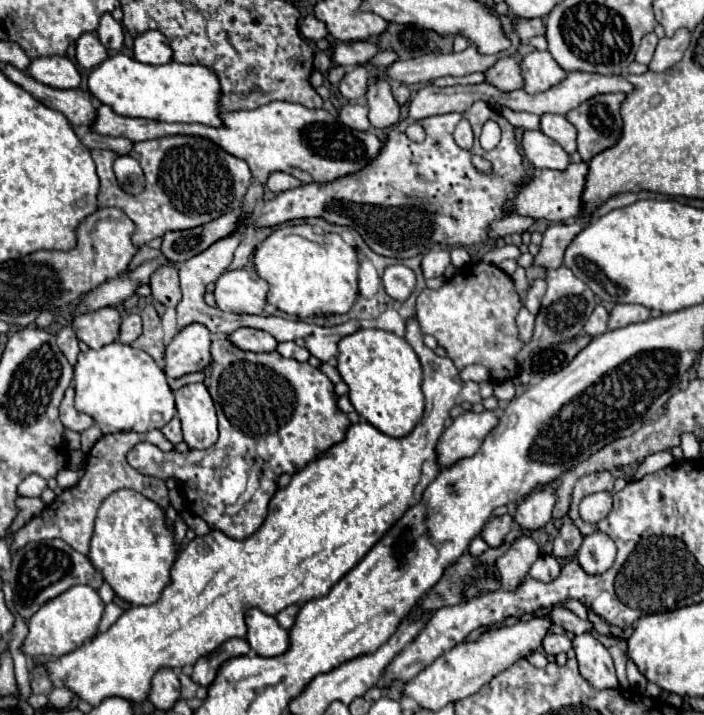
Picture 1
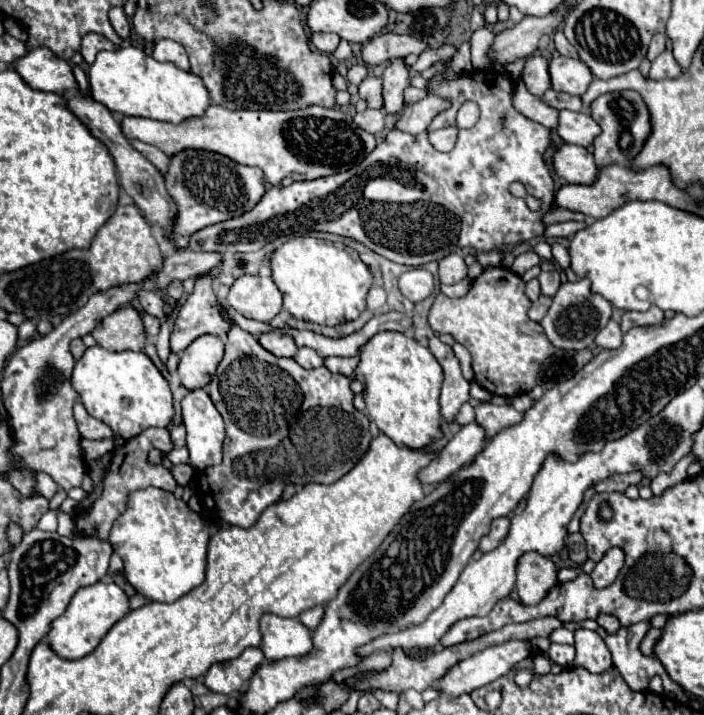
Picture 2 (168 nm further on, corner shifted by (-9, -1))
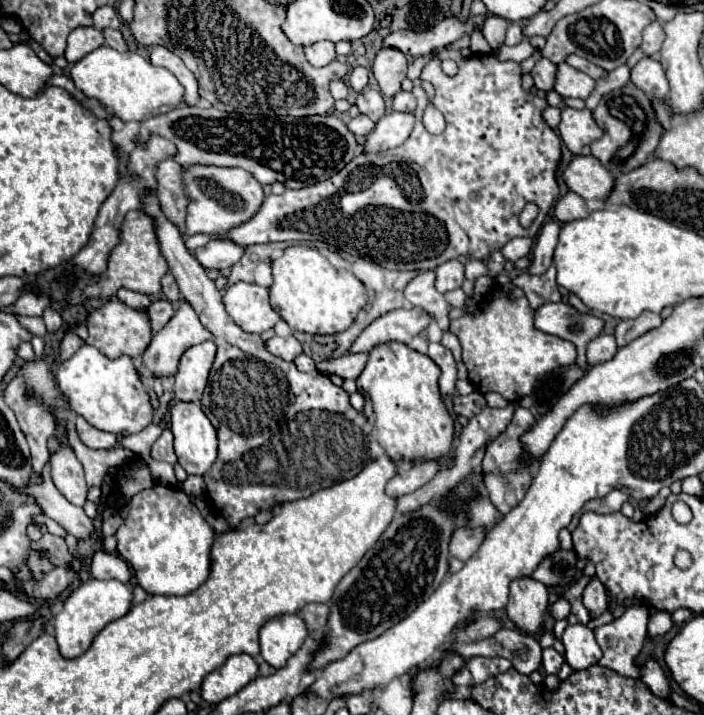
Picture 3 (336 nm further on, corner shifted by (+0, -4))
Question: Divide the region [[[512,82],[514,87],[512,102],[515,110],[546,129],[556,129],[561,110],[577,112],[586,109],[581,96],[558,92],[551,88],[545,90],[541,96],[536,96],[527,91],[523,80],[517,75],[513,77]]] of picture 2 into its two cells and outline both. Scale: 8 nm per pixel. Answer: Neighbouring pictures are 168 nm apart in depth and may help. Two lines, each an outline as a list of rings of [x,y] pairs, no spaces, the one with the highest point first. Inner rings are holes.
[[[517,75],[513,77],[514,92],[512,95],[513,107],[517,112],[522,113],[530,121],[540,123],[546,129],[556,129],[558,125],[558,115],[560,111],[549,108],[540,96],[532,95],[527,91],[523,80]]]
[[[551,88],[545,90],[545,93],[542,93],[540,98],[549,108],[557,109],[560,112],[561,110],[577,112],[586,109],[581,96],[558,92]]]

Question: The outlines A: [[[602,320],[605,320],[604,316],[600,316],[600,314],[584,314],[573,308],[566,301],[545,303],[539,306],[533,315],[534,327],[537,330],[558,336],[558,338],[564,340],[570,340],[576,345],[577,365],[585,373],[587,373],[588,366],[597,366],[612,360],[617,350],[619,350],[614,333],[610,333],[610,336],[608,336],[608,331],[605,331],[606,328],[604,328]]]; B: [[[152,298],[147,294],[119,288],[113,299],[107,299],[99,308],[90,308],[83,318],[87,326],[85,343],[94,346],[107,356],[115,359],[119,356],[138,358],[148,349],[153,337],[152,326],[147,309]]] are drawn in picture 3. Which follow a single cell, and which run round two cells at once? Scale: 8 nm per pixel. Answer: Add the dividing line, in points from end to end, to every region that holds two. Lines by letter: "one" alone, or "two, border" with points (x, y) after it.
A: two, border (605, 331), (600, 332), (586, 345), (585, 355), (588, 365)
B: two, border (114, 298), (136, 309), (146, 310)

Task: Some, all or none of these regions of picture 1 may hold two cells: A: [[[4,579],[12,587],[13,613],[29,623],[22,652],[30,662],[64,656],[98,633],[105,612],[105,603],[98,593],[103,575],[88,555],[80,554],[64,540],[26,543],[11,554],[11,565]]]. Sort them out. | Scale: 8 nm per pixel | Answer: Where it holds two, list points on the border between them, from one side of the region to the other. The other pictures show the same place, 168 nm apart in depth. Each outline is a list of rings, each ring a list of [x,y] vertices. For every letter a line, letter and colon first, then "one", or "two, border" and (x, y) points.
A: two, border (97, 590), (85, 583), (75, 583), (46, 601), (29, 618), (29, 621)

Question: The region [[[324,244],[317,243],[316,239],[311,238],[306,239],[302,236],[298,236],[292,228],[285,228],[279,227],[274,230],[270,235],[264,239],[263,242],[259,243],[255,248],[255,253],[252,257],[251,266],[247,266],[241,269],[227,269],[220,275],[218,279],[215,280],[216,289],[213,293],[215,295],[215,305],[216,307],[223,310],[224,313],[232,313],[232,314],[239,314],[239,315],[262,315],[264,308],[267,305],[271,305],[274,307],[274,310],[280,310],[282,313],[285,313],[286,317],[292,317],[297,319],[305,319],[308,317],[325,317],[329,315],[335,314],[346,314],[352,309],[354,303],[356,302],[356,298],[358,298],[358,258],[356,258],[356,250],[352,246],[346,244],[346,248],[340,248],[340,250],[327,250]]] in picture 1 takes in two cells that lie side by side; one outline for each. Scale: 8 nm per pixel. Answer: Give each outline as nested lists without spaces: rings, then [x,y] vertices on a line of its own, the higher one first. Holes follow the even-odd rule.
[[[279,227],[255,248],[251,266],[267,282],[267,303],[286,317],[305,319],[346,314],[358,298],[358,258],[346,244],[340,250],[327,250],[316,239],[298,236],[292,228]]]
[[[254,268],[227,269],[215,280],[216,307],[224,313],[262,315],[269,286]]]

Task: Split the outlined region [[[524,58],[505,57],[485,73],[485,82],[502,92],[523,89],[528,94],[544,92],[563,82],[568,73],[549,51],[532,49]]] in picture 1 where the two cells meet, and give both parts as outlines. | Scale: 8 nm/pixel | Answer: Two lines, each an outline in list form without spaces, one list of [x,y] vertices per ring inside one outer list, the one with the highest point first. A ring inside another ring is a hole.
[[[532,49],[530,52],[532,54],[518,58],[524,78],[523,90],[528,94],[544,92],[568,76],[549,51]]]
[[[513,56],[497,60],[496,64],[486,71],[485,82],[502,92],[523,89],[524,78],[518,58]]]

